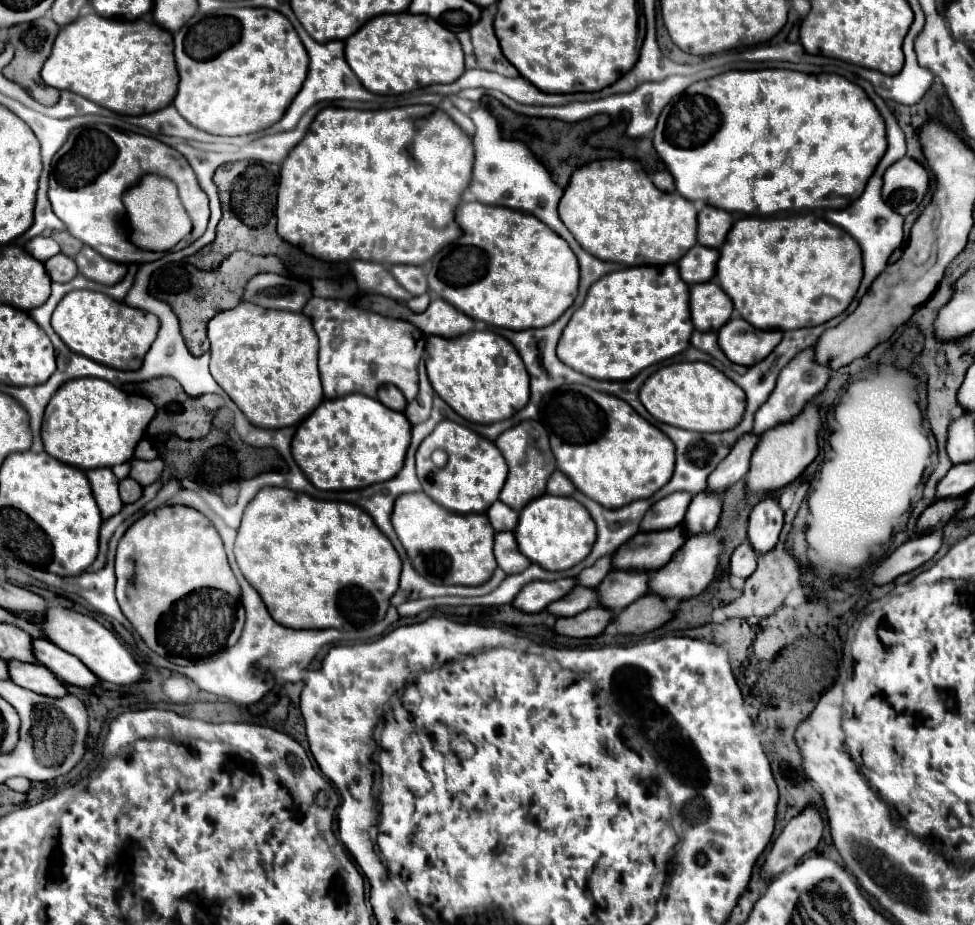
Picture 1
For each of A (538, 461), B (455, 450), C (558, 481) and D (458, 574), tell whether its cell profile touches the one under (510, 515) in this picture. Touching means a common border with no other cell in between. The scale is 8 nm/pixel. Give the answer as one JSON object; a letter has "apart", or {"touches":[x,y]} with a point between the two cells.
{"A":{"touches":[508,505]},"B":{"touches":[490,505]},"C":"apart","D":{"touches":[490,523]}}

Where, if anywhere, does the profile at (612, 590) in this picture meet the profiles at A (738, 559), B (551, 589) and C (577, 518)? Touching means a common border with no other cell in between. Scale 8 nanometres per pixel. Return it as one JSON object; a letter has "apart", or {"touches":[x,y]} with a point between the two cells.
{"A":"apart","B":"apart","C":"apart"}

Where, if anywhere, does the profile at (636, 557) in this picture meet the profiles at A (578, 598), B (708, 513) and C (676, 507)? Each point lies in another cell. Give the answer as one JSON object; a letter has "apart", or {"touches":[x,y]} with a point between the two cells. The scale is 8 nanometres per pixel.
{"A":"apart","B":{"touches":[685,529]},"C":{"touches":[662,529]}}

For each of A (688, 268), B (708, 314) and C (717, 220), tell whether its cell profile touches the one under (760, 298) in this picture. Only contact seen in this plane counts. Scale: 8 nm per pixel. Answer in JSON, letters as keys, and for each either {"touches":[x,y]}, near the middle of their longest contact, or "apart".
{"A":{"touches":[716,264]},"B":{"touches":[725,293]},"C":{"touches":[726,235]}}

